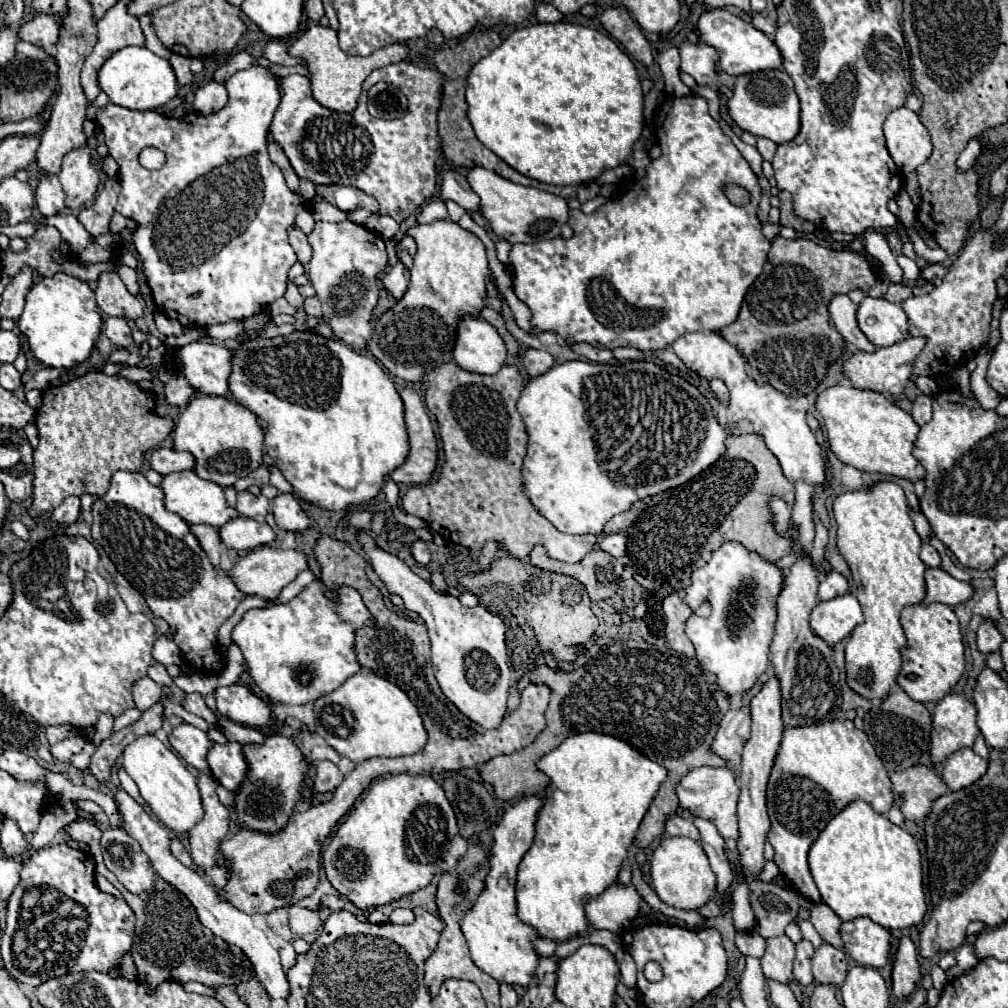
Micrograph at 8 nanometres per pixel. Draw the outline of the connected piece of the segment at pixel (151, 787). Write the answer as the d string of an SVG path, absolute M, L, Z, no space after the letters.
M143 735L129 743L129 747L121 755L121 765L127 775L137 783L141 797L149 803L151 811L165 827L187 835L187 831L203 817L195 775L191 775L183 761L155 735Z

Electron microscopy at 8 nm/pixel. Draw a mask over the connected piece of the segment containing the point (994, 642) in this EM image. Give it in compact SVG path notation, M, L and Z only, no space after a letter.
M989 619L979 625L979 629L977 629L977 649L981 653L987 655L987 653L993 653L993 651L999 651L1001 641L1003 641L1001 633L995 629L995 625Z

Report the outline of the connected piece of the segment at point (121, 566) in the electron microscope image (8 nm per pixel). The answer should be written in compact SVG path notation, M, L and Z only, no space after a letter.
M117 471L111 479L109 491L103 497L95 499L91 513L93 513L91 523L93 539L105 549L109 559L115 563L117 571L145 597L153 615L165 619L171 627L177 629L173 639L181 649L181 653L185 655L185 659L193 663L203 675L213 675L215 671L221 671L225 663L221 663L221 655L215 645L217 629L227 617L233 615L239 601L243 601L243 593L233 585L229 575L213 569L213 565L201 551L197 539L189 533L189 525L179 515L169 513L165 509L163 491L151 485L143 477L143 473Z

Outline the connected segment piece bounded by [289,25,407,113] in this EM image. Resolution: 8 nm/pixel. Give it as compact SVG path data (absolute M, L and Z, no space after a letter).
M313 25L293 43L293 47L289 49L289 55L303 59L303 65L309 69L313 99L317 99L321 107L337 111L337 113L351 113L357 107L357 97L361 93L361 85L367 79L367 75L377 67L387 67L391 63L403 61L407 57L407 47L395 43L367 57L353 57L339 49L337 33L331 27Z

